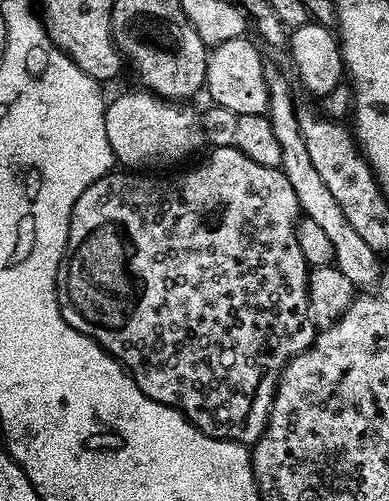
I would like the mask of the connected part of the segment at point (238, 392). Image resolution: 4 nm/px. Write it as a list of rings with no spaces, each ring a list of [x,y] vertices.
[[[234,146],[212,148],[209,153],[201,164],[185,172],[176,172],[173,176],[113,170],[82,190],[78,202],[74,202],[68,227],[68,245],[56,279],[56,293],[62,318],[66,318],[74,330],[101,344],[132,375],[142,394],[154,398],[154,402],[177,408],[194,427],[208,436],[219,440],[237,440],[240,444],[251,446],[266,430],[281,372],[316,339],[318,329],[308,311],[310,265],[302,254],[302,246],[298,246],[296,226],[301,211],[298,194],[294,194],[290,178],[286,178],[279,168],[261,166]]]

